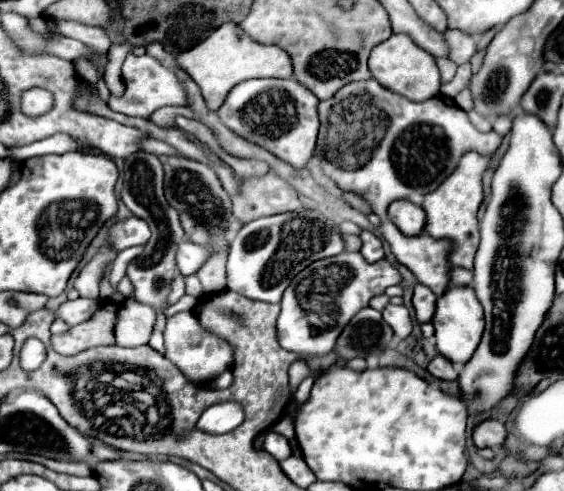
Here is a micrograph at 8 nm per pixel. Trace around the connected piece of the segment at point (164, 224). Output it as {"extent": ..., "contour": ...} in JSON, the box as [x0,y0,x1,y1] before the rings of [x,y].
{"extent":[121,152,187,316],"contour":[[[149,152],[133,154],[133,158],[125,158],[123,174],[125,176],[123,176],[121,198],[123,198],[125,206],[129,206],[129,210],[135,216],[145,218],[149,222],[151,232],[153,232],[151,240],[145,244],[143,254],[139,258],[135,258],[127,268],[127,276],[133,284],[131,298],[139,304],[151,306],[157,312],[157,316],[161,316],[167,308],[167,296],[171,292],[171,284],[173,284],[173,278],[177,274],[177,262],[175,262],[177,246],[181,242],[185,242],[187,238],[185,238],[181,222],[179,222],[177,210],[173,210],[169,206],[169,202],[165,200],[165,194],[163,194],[163,166],[161,166],[159,158],[155,154],[149,154]]]}

